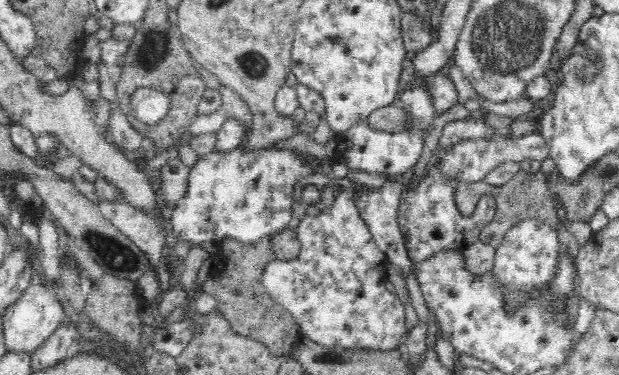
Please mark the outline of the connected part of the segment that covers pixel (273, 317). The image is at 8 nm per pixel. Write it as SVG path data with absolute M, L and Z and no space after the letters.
M238 240L204 241L204 243L212 243L212 247L218 251L211 255L212 265L208 265L208 277L204 277L203 291L216 298L220 313L224 314L224 318L236 333L244 335L247 339L264 343L272 356L288 359L296 342L296 321L292 313L274 301L265 287L259 283L265 263L274 257L269 253L265 240L258 241L256 244L243 244Z

